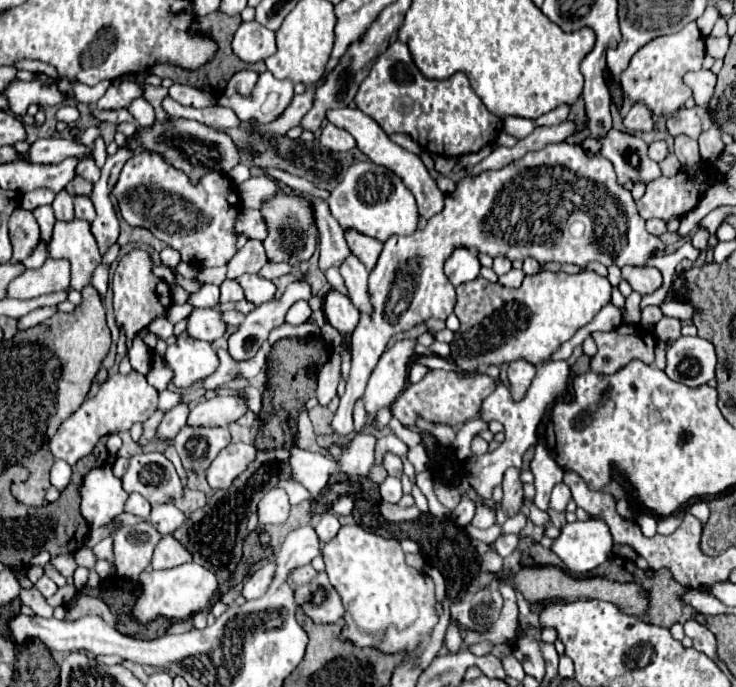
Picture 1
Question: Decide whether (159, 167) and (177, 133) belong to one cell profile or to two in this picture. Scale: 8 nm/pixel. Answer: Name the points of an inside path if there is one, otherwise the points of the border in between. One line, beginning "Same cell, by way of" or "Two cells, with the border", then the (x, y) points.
Two cells, with the border (140, 149), (161, 153), (162, 157), (166, 158), (166, 161), (185, 171), (186, 175), (193, 182), (197, 182)

